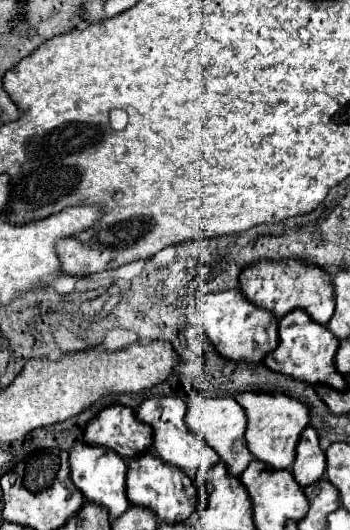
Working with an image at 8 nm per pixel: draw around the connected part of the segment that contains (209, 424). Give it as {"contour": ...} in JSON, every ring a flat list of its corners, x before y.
{"contour":[[196,395,188,403,186,423,192,427,194,433,198,433,220,455,220,459,228,465,228,471,232,475,238,477,248,467,248,463,254,459,250,455,248,447,246,447,246,441,244,441,246,413,236,403,236,399,232,399,232,397,202,397,202,395]]}

